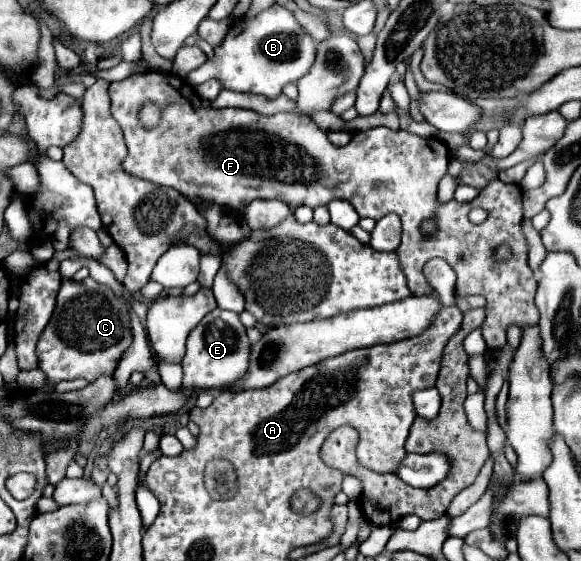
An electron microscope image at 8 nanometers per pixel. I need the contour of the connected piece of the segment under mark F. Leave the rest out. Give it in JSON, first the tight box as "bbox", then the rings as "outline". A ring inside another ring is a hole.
{"bbox":[110,73,540,349],"outline":[[[144,73],[132,75],[124,81],[110,83],[110,99],[112,99],[112,115],[120,123],[126,133],[128,157],[124,159],[124,171],[136,175],[140,179],[148,179],[152,183],[172,187],[186,195],[190,201],[200,203],[218,203],[234,213],[242,213],[244,207],[252,199],[280,199],[288,207],[296,209],[300,205],[318,207],[326,205],[332,199],[346,199],[354,205],[360,217],[370,217],[374,221],[382,219],[388,213],[396,213],[402,222],[402,239],[396,250],[402,269],[408,277],[408,287],[412,295],[432,295],[434,289],[426,283],[422,267],[426,261],[440,257],[444,259],[454,273],[458,275],[454,295],[466,297],[482,295],[486,303],[486,319],[482,323],[482,335],[490,349],[500,349],[506,345],[506,331],[510,325],[516,327],[532,327],[538,325],[540,313],[536,311],[534,295],[536,295],[536,279],[532,269],[528,267],[528,245],[522,233],[522,191],[516,185],[506,185],[500,179],[494,179],[488,187],[480,191],[474,201],[458,203],[448,201],[440,203],[436,197],[438,181],[448,171],[448,147],[440,143],[436,137],[426,139],[420,135],[406,133],[402,129],[392,131],[388,127],[374,127],[368,131],[356,131],[346,147],[334,147],[328,141],[328,133],[322,131],[312,119],[296,113],[276,113],[270,117],[258,115],[248,109],[206,109],[202,107],[200,97],[194,93],[186,81],[178,75],[164,73]],[[152,101],[160,105],[162,117],[154,129],[144,129],[138,111],[140,107]],[[472,207],[482,207],[488,211],[488,219],[482,225],[474,225],[468,221],[468,213]],[[432,219],[436,223],[434,235],[422,231],[422,223]],[[500,245],[510,247],[510,257],[504,261],[496,261],[494,251]]]}

